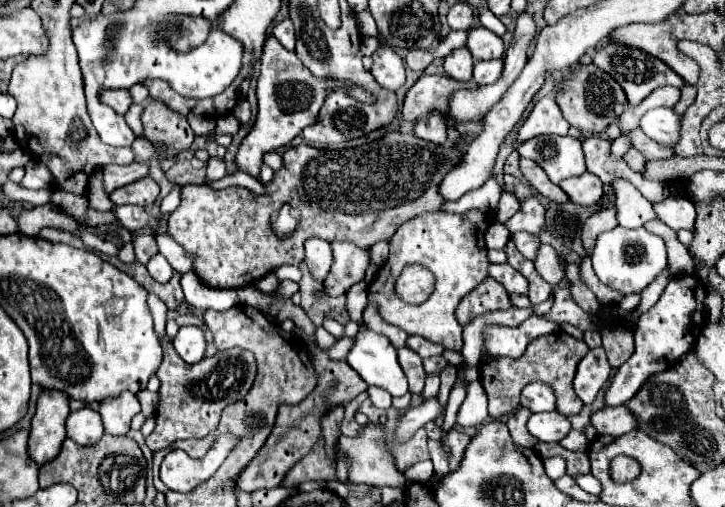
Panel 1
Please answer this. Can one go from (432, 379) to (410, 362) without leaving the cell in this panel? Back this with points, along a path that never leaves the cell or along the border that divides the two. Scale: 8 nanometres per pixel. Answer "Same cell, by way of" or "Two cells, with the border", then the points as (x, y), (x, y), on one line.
Two cells, with the border (421, 396), (426, 382), (426, 374)

